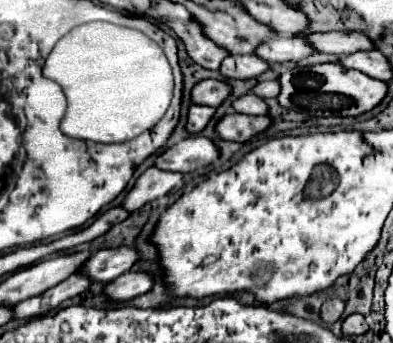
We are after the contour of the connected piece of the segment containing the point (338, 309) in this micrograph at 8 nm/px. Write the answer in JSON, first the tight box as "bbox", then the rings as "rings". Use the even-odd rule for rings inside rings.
{"bbox":[320,299,344,323],"rings":[[[328,299],[322,305],[322,309],[320,309],[320,317],[322,317],[324,323],[334,323],[334,321],[340,319],[342,311],[344,311],[344,301],[340,301],[340,299]]]}

